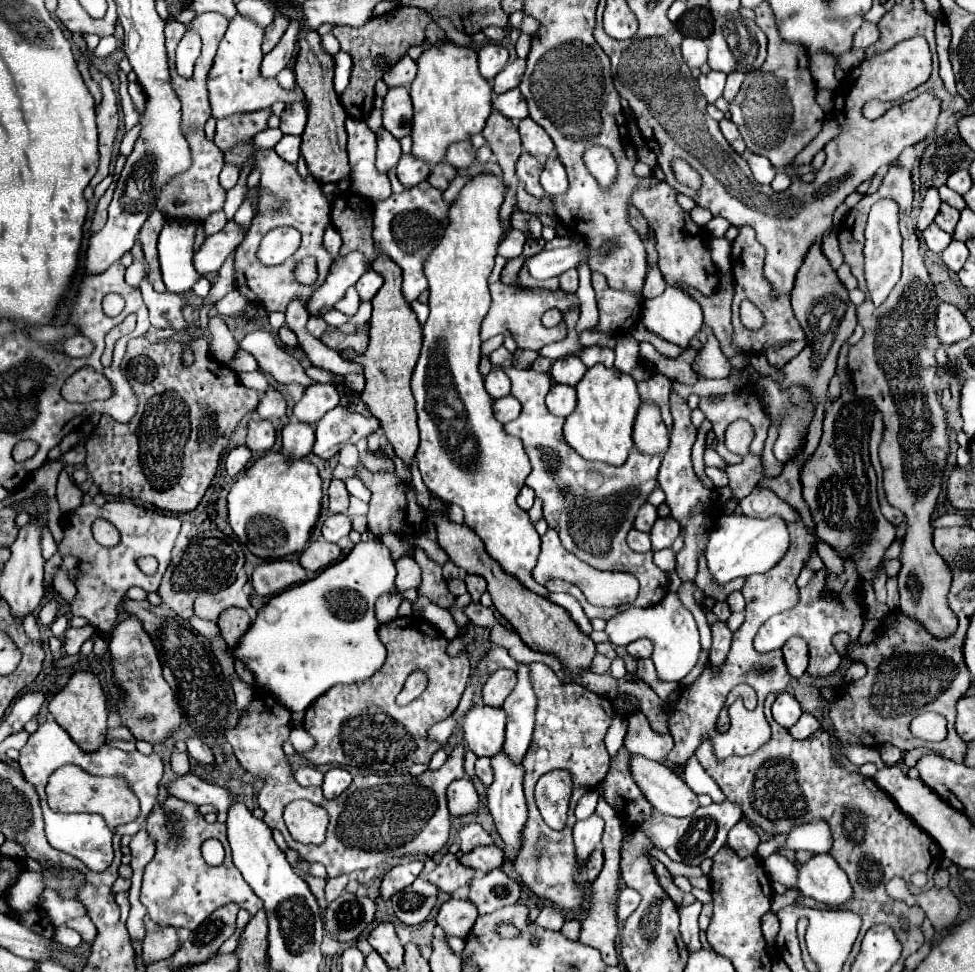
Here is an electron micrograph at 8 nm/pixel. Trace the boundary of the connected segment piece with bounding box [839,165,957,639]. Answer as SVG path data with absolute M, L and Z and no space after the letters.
M891 165L883 177L879 189L865 195L847 215L843 229L839 229L839 243L843 253L843 263L851 267L851 273L859 281L859 289L865 291L863 279L863 231L867 223L867 213L873 203L891 197L899 205L901 237L903 237L903 277L895 285L889 299L873 307L871 299L865 299L857 307L859 325L865 329L863 339L849 349L847 371L855 385L855 395L869 399L881 413L885 423L885 433L879 445L879 457L883 465L883 487L887 501L903 511L905 515L905 535L901 543L901 571L899 571L899 593L901 611L909 617L921 621L925 629L943 639L955 633L957 615L947 605L947 593L951 585L951 571L939 553L933 549L933 527L931 513L935 509L937 497L941 493L941 483L947 467L949 455L949 423L947 411L943 409L935 379L937 379L937 359L935 351L941 347L935 333L937 315L937 295L929 273L919 253L919 239L915 235L911 219L913 187L911 171Z

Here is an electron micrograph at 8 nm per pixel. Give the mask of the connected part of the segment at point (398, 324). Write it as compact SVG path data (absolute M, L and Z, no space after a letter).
M387 257L373 259L373 269L377 269L377 273L385 277L385 285L373 297L369 349L363 357L357 355L353 349L343 349L341 357L349 361L355 359L363 365L367 385L361 393L361 401L379 419L381 429L385 431L397 457L401 457L409 465L419 445L415 399L411 393L411 375L421 349L421 325L415 313L411 311L409 303L401 297L401 269Z

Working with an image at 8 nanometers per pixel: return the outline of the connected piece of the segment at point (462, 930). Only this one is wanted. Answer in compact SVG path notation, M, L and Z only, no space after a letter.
M451 897L445 901L437 913L437 925L447 933L465 939L469 929L473 929L473 921L477 921L477 907L469 899Z

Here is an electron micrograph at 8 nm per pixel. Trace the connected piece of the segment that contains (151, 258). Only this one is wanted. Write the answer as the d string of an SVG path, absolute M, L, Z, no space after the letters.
M155 209L155 211L147 217L145 225L143 225L141 231L139 231L139 241L141 241L141 245L143 245L145 263L147 263L147 267L149 267L149 281L153 283L153 287L155 287L157 291L165 291L165 285L163 285L163 281L161 281L159 257L157 257L157 239L159 239L159 233L161 233L163 225L165 225L165 215L163 215L159 209Z

